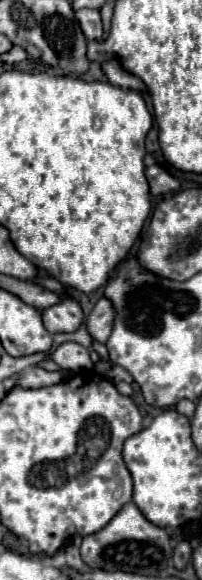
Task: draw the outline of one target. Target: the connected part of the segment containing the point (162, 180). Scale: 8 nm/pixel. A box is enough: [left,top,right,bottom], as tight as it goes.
[146,165,180,195]

